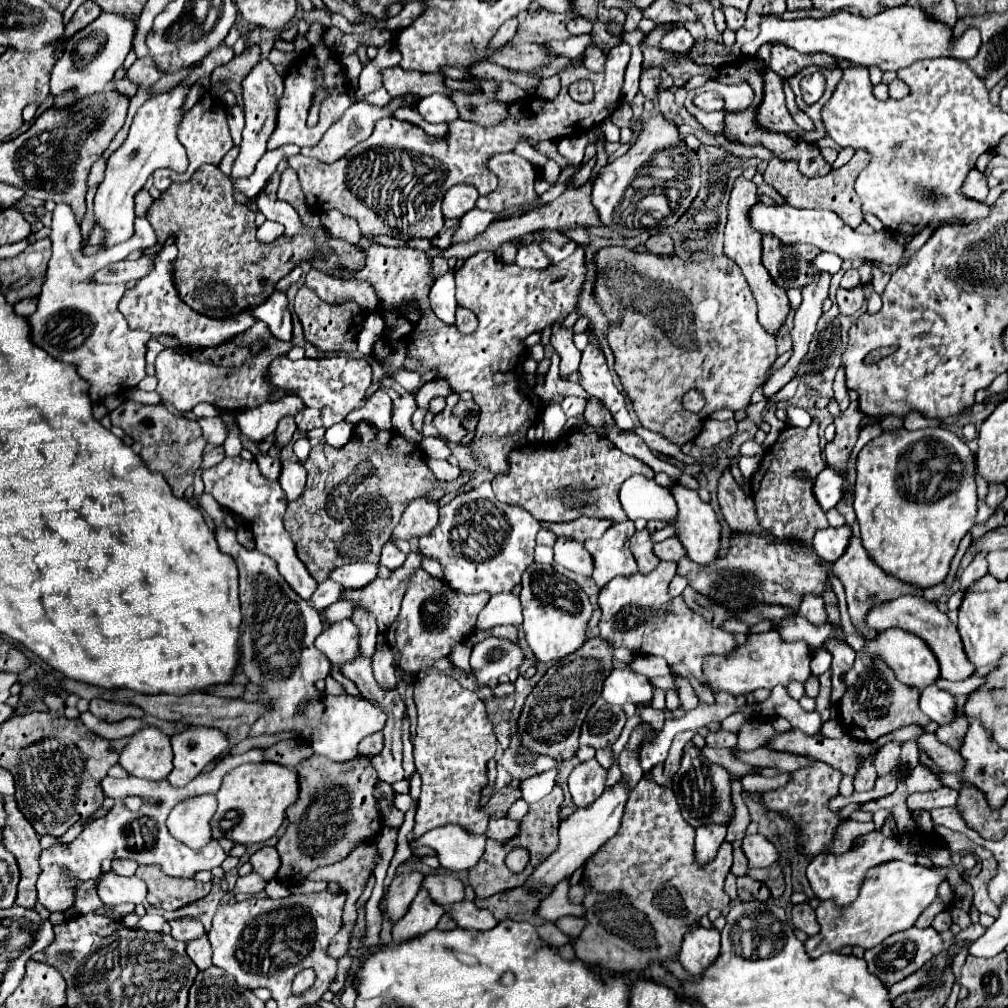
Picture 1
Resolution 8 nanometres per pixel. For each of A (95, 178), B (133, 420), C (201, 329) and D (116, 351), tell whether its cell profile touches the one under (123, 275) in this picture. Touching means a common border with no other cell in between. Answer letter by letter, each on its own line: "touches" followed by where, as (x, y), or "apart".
A: apart
B: apart
C: touches (148, 271)
D: touches (104, 267)

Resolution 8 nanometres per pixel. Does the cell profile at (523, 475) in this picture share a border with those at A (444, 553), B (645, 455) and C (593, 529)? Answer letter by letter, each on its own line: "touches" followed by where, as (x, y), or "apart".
A: touches (514, 505)
B: touches (632, 456)
C: touches (578, 518)

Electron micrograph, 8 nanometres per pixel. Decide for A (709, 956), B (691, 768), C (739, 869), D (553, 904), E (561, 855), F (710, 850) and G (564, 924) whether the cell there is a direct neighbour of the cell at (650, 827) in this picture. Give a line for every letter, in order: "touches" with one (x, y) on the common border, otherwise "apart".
A: touches (682, 939)
B: touches (680, 810)
C: touches (731, 860)
D: touches (585, 909)
E: touches (615, 834)
F: touches (694, 855)
G: touches (582, 929)

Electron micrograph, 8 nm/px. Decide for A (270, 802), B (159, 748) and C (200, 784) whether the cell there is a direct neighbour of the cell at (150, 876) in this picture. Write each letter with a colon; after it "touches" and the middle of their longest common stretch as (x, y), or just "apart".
A: apart
B: apart
C: touches (165, 872)

